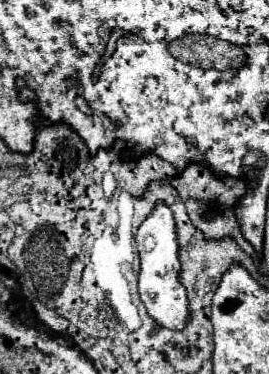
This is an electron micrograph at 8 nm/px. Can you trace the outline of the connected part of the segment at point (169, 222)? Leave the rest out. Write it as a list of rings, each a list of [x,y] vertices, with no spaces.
[[[158,203],[152,211],[152,215],[140,225],[136,231],[136,243],[140,251],[140,299],[146,305],[150,317],[154,317],[160,325],[170,329],[182,329],[186,325],[186,319],[190,315],[188,311],[188,299],[186,289],[178,281],[180,261],[178,261],[178,241],[176,241],[176,223],[170,207],[164,203]]]

